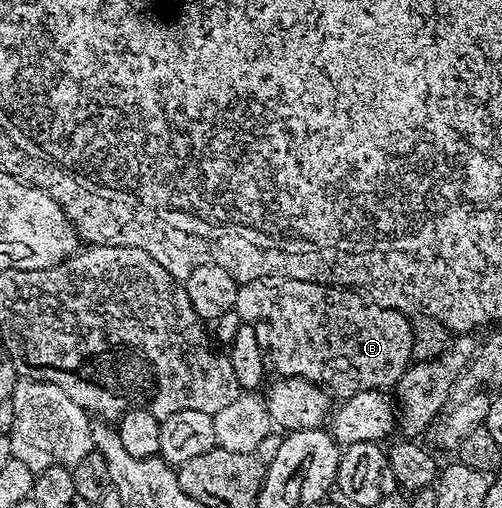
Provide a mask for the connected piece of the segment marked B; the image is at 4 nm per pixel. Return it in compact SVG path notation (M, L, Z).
M271 274L245 281L237 290L234 311L241 321L259 322L258 320L264 319L268 323L268 332L272 335L270 360L271 363L272 360L276 363L280 376L297 376L329 390L337 388L340 394L351 394L371 388L391 389L413 363L412 322L405 313L396 308L384 308L380 304L369 302L359 291L348 286L285 280Z

